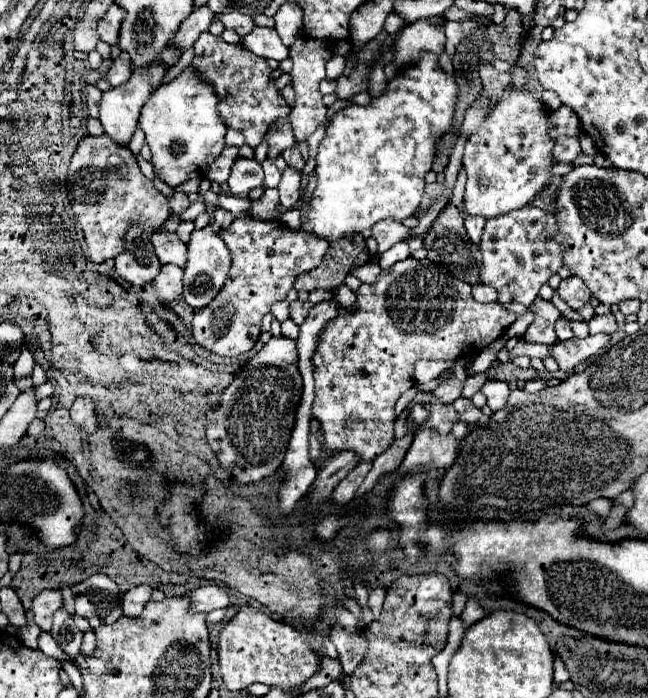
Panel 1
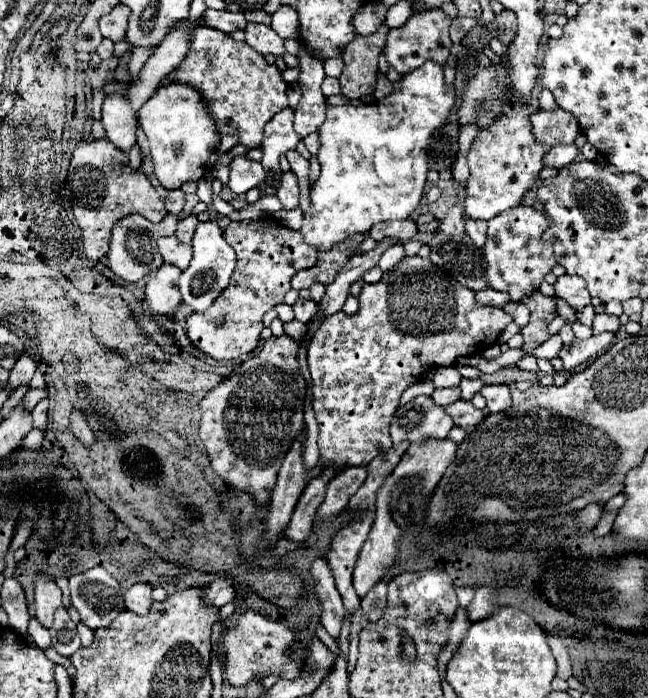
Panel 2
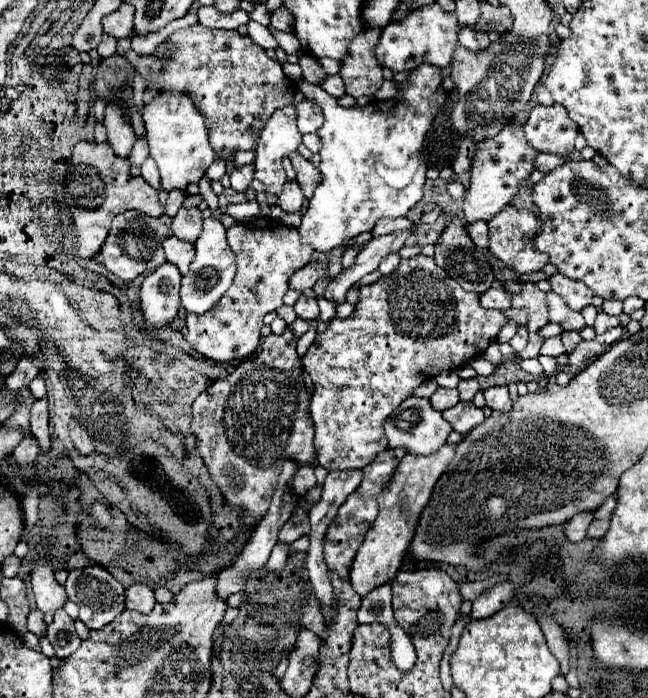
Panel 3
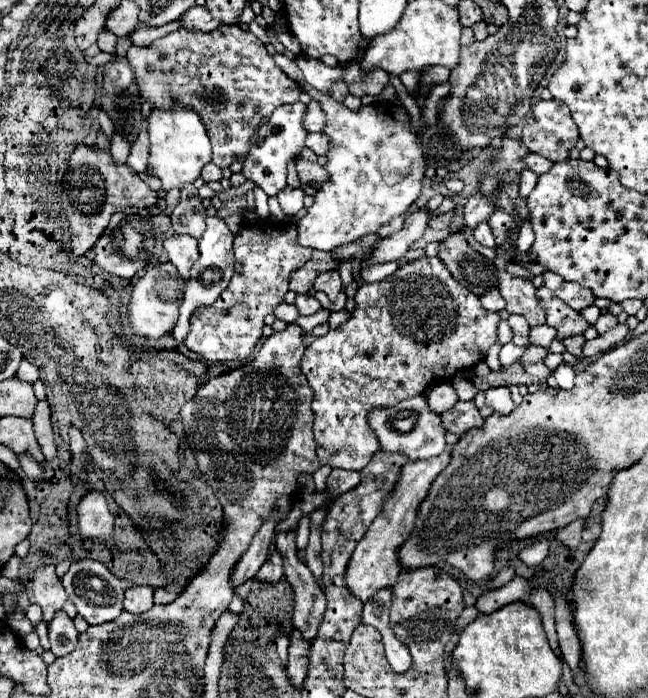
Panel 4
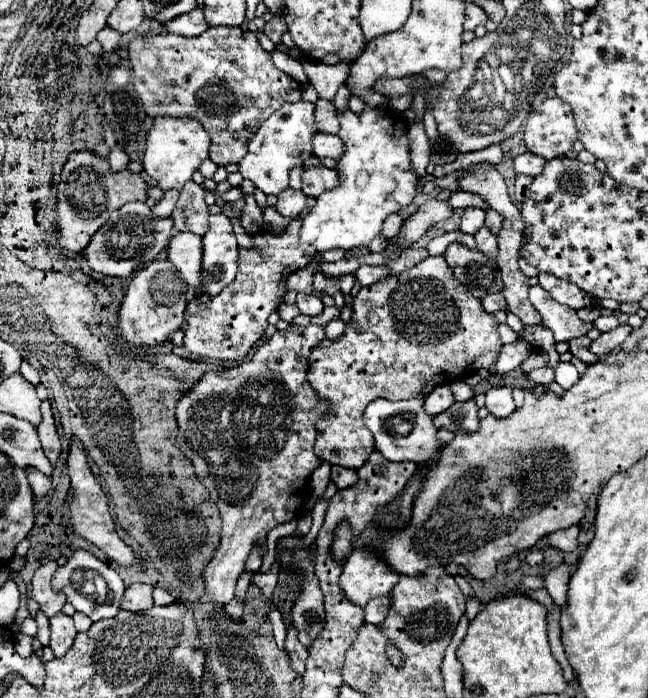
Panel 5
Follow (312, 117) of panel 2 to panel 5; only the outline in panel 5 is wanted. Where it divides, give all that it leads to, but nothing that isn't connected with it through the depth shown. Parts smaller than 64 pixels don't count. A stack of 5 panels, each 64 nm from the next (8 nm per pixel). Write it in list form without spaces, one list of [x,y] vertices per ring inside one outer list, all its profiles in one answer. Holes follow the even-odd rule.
[[[316,100],[314,104],[314,126],[326,134],[338,132],[338,116],[334,110],[334,104],[328,100]]]

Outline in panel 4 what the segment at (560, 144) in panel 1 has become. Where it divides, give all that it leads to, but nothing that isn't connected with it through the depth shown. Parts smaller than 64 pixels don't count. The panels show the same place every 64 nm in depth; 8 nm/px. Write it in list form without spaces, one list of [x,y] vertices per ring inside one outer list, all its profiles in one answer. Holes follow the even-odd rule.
[[[528,154],[528,156],[526,156],[526,164],[528,164],[528,168],[534,170],[536,174],[544,174],[544,172],[548,172],[548,170],[552,168],[554,162],[550,162],[548,158],[544,158],[544,156],[540,156],[540,154]]]

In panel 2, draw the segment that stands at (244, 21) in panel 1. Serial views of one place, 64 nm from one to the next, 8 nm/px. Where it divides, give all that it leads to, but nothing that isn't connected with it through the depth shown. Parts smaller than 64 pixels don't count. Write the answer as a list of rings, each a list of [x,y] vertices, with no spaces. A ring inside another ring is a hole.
[[[206,10],[204,12],[204,20],[206,26],[222,30],[226,34],[234,32],[234,30],[244,30],[246,28],[246,18],[242,12],[228,12],[228,10]]]

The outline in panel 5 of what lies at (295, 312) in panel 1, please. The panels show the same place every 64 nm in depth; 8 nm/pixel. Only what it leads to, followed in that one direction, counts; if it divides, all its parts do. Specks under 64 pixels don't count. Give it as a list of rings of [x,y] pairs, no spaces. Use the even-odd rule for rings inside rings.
[[[298,294],[296,306],[300,308],[300,312],[302,312],[304,316],[316,316],[316,314],[320,314],[322,308],[324,308],[322,300],[320,300],[318,296],[314,296],[314,294]]]

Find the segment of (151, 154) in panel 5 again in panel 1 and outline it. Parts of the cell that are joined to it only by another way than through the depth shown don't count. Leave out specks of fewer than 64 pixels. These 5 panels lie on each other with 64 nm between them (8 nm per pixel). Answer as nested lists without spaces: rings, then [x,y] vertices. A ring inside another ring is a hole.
[[[194,66],[184,68],[168,84],[160,84],[148,98],[140,114],[140,128],[152,150],[152,164],[158,178],[170,188],[180,186],[190,178],[204,178],[208,166],[220,156],[226,134],[226,124],[218,112],[218,96],[214,86],[198,76]]]

